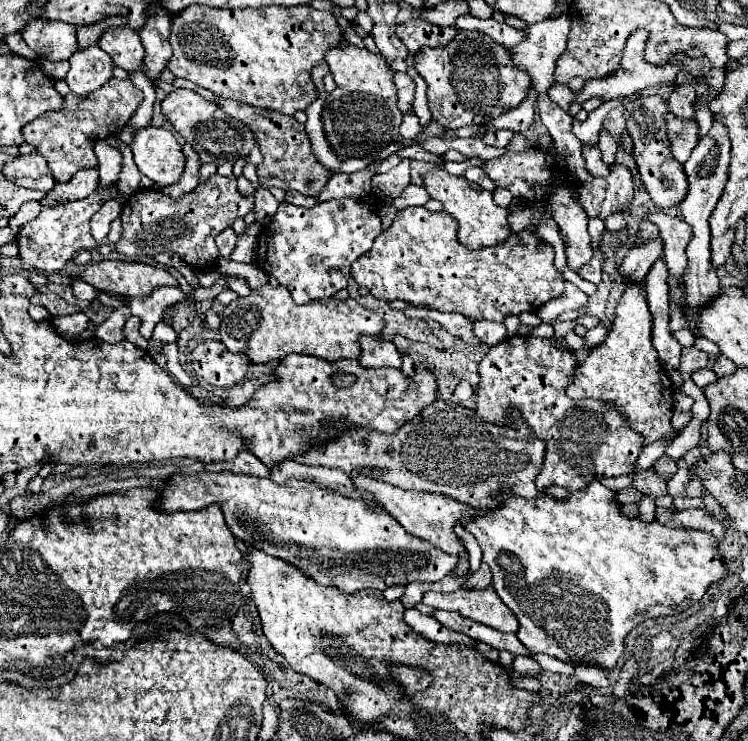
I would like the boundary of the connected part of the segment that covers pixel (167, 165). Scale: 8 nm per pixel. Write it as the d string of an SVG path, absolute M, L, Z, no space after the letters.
M147 127L135 133L133 159L143 175L157 185L171 185L179 181L185 169L185 155L171 131L163 127Z

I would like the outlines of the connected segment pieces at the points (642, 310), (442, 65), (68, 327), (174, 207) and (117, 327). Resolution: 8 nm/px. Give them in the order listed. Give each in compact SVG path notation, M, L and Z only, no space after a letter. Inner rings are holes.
M627 283L611 329L605 341L591 349L585 363L575 369L573 381L567 385L567 397L579 399L601 399L611 403L621 413L629 427L643 435L643 445L659 439L671 439L677 431L671 425L673 415L673 383L659 363L659 357L651 345L651 313L643 295L643 283Z
M459 31L445 47L419 49L415 69L427 83L431 115L443 129L487 123L525 101L531 87L527 75L511 67L509 51L477 31Z
M75 313L75 315L67 315L67 317L55 317L53 319L53 325L55 325L57 331L75 337L83 329L89 327L89 317L85 313Z
M215 173L205 185L195 187L195 191L181 199L167 197L155 189L139 189L123 203L123 233L115 243L115 251L125 257L155 257L163 251L173 251L191 267L199 267L203 271L213 269L219 257L219 249L213 239L227 227L233 227L233 221L237 217L245 217L249 211L253 211L253 195L243 197L237 191L237 179L233 175L223 177Z
M123 304L121 307L115 308L110 317L96 327L95 336L97 339L111 344L125 340L123 327L129 317L129 315L126 316L129 313L129 309L125 307L128 306Z

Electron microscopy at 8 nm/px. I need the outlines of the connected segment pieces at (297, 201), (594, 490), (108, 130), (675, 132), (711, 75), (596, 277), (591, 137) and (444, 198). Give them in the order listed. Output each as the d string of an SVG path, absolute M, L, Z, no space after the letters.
M287 191L287 193L285 193L285 201L291 203L291 205L297 205L297 207L313 207L313 205L317 203L317 199L299 195L299 193L295 193L295 191Z
M599 481L585 491L575 491L567 501L555 501L549 495L537 499L519 499L505 491L503 505L477 517L463 527L472 533L483 549L483 561L493 573L493 589L519 621L517 637L533 653L547 653L573 665L591 665L613 669L625 651L627 633L645 619L667 617L687 611L705 591L727 575L719 543L711 533L665 527L661 523L645 525L619 513L613 501L615 493Z
M109 79L103 87L89 93L87 97L65 95L61 111L41 115L39 119L27 123L23 129L25 141L35 145L37 151L49 161L49 167L59 181L69 181L80 169L97 167L99 161L93 153L93 141L107 139L119 133L119 125L125 125L143 99L141 89L137 89L129 79Z
M673 113L665 115L667 121L667 139L671 147L671 155L675 161L685 163L695 149L699 137L699 125L695 119L679 119Z
M711 69L707 75L705 75L709 87L715 91L715 95L719 95L723 91L723 85L725 85L725 69Z
M597 251L597 253L593 255L593 259L577 271L579 277L585 279L585 281L591 281L591 283L595 283L595 285L599 285L599 283L601 283L601 263L603 263L603 259L605 259L605 255L603 255L601 251Z
M623 99L617 101L607 101L607 105L601 105L599 109L595 109L593 113L589 113L589 119L585 123L579 123L577 119L573 121L573 133L579 137L579 141L583 145L597 145L599 141L599 131L601 131L601 123L607 117L607 113L613 107L619 107L623 103Z
M435 165L431 173L427 173L423 177L425 189L431 195L431 199L437 199L443 203L443 209L457 221L457 239L461 245L465 245L467 249L483 249L483 247L493 247L493 245L501 245L507 237L511 237L511 227L507 221L509 211L495 205L493 203L493 195L491 191L481 189L475 183L465 181L465 177L457 177L457 175L449 175L441 165Z

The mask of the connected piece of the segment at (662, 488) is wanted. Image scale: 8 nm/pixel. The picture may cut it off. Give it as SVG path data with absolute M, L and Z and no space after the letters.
M647 469L647 471L635 473L633 487L637 491L641 491L643 495L653 497L653 499L667 495L667 483L665 483L665 479L661 475L655 473L655 469Z

